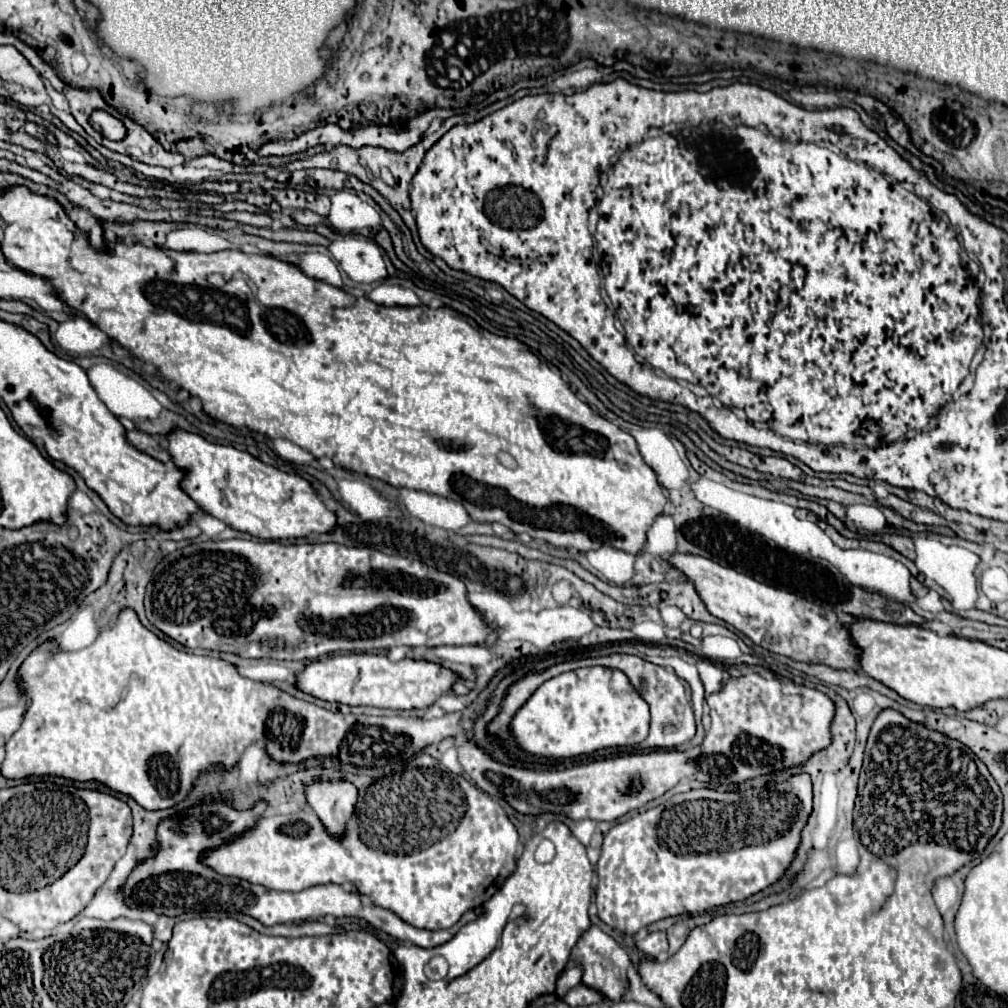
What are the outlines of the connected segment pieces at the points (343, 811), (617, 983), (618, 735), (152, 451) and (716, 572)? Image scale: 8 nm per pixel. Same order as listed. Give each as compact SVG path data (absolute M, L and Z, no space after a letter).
M317 781L307 785L305 793L311 809L319 815L323 827L327 827L327 833L343 839L347 823L355 813L357 789L347 781Z
M591 925L591 929L587 929L581 935L581 939L577 941L575 949L571 951L571 959L575 959L577 963L583 965L583 981L581 983L585 987L589 987L593 991L599 991L601 995L605 995L611 1001L619 1001L621 993L629 985L627 975L625 975L625 969L629 965L629 957L625 953L625 949L621 949L611 935L603 933L599 927Z
M583 667L543 683L513 715L509 729L523 751L535 757L565 759L607 747L641 743L649 735L649 723L649 705L623 671L611 667Z
M137 429L135 431L127 431L127 441L131 445L135 445L139 451L143 451L143 453L147 453L147 455L163 461L163 463L171 461L171 455L169 455L167 447L161 445L155 437L151 437L151 435L143 433L143 431L137 431Z
M673 553L669 557L669 565L681 571L685 579L695 585L695 591L699 591L699 597L703 599L703 605L711 615L733 625L737 631L747 635L753 643L773 653L791 657L795 661L825 663L835 669L857 667L859 651L851 645L843 623L829 607L815 605L789 591L759 583L749 575L743 575L731 567L723 567L699 555Z

